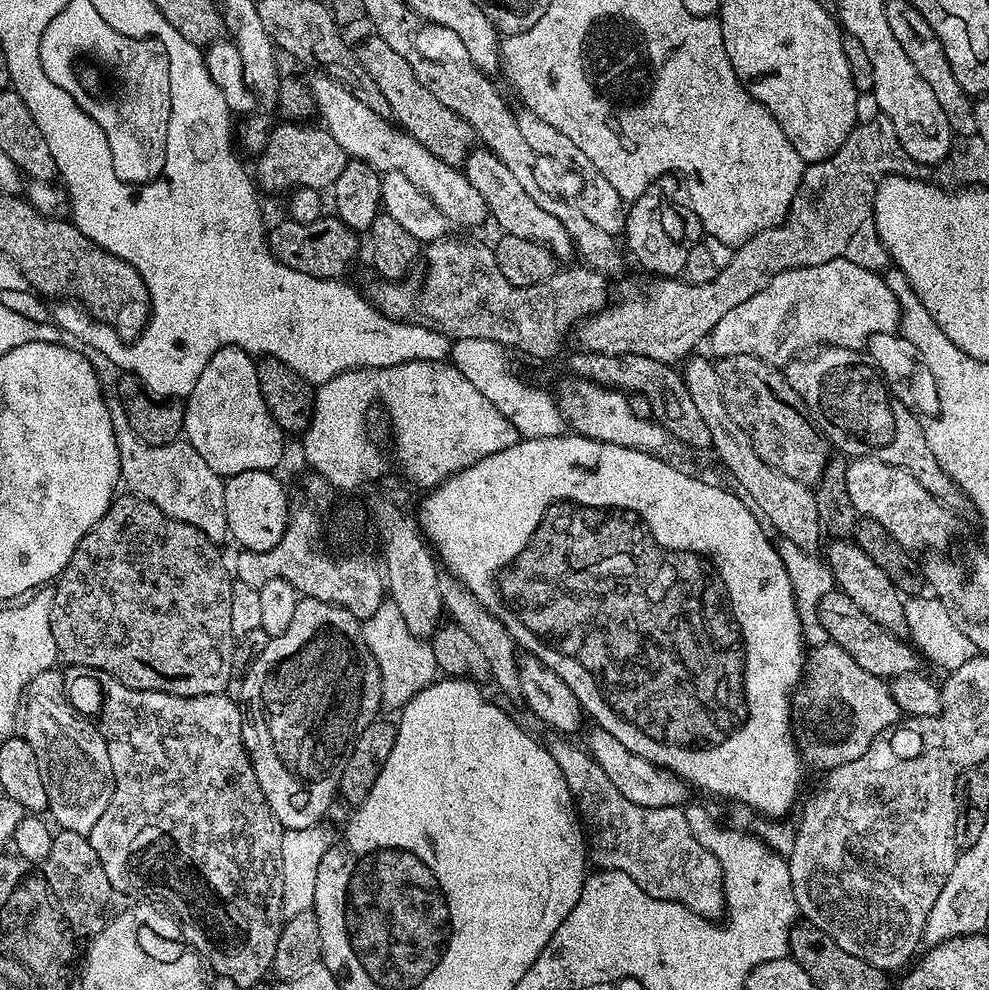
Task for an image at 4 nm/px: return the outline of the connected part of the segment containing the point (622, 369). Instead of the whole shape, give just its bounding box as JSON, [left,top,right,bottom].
[572,352,711,450]

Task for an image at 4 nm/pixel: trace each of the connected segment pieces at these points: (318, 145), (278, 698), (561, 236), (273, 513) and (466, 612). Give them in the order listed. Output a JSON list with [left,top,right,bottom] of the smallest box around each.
[[254,122,350,193],[242,597,382,830],[462,150,574,262],[226,470,288,552],[439,572,520,698]]

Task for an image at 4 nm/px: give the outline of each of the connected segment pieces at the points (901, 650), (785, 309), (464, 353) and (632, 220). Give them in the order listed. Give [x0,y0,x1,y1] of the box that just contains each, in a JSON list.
[[818,590,921,678],[710,260,899,366],[450,338,566,440],[622,175,702,278]]

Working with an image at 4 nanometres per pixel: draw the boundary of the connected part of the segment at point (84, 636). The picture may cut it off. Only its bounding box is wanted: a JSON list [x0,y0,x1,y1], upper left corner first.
[50,495,238,696]

